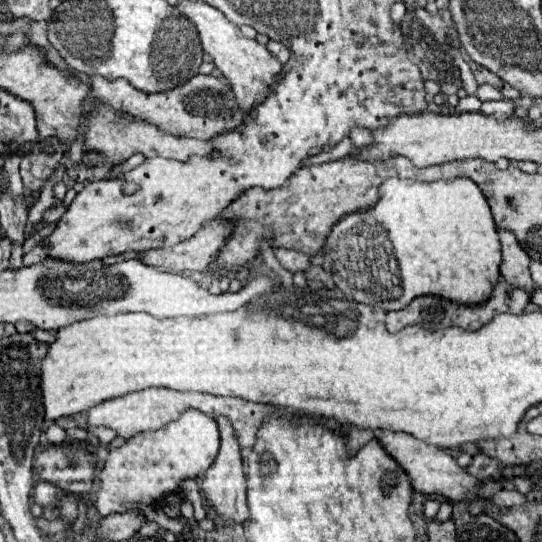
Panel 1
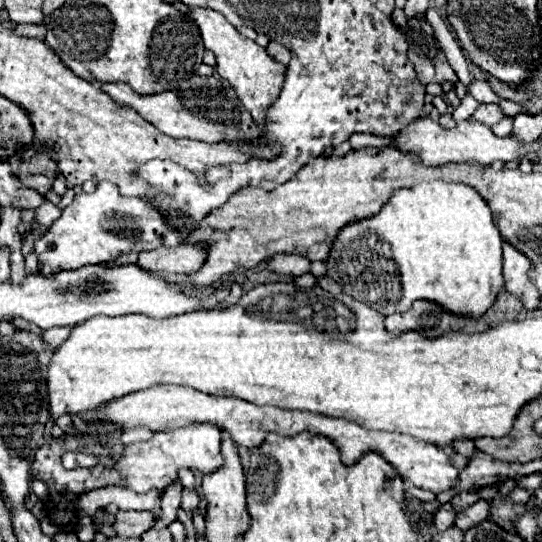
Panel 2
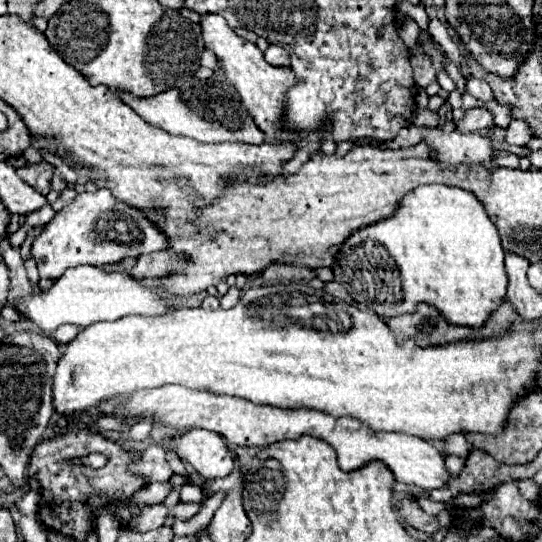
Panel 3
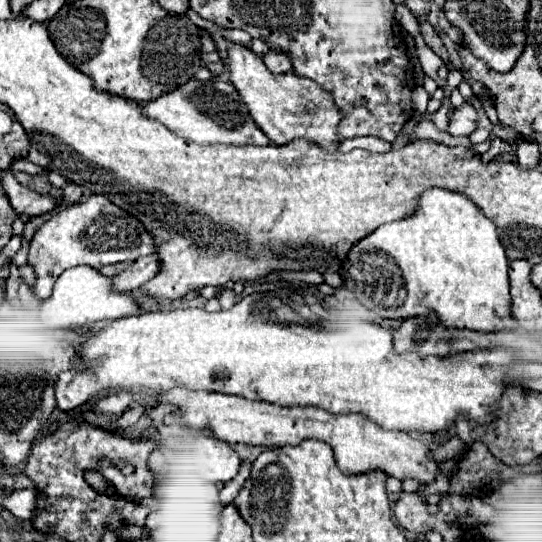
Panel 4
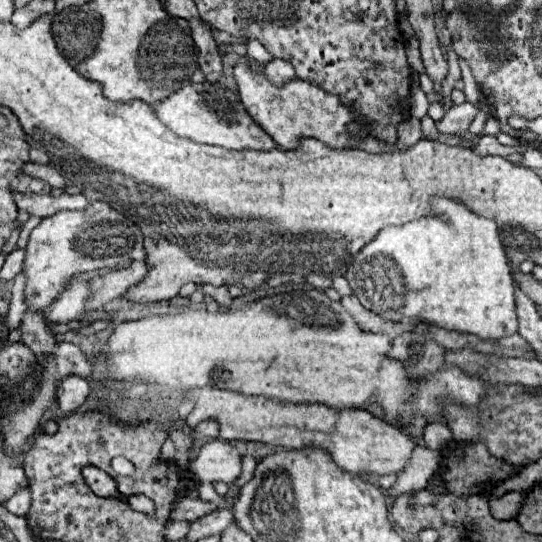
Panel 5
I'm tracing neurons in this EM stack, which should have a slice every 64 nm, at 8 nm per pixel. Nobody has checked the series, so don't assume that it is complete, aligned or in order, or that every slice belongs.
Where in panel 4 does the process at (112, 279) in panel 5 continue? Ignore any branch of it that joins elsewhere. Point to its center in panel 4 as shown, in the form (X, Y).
(145, 269)

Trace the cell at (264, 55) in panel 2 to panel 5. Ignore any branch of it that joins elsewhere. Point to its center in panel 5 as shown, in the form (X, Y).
(299, 109)

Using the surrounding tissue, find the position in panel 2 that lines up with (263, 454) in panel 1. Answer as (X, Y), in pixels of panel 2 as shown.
(263, 454)

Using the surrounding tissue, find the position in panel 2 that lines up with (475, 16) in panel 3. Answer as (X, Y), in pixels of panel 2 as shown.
(475, 16)

